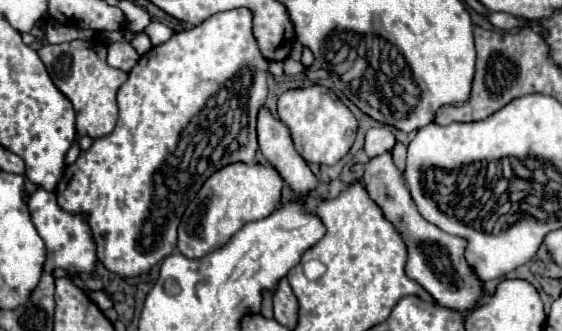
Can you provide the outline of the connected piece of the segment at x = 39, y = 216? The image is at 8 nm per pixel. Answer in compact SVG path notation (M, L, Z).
M37 188L33 194L29 194L27 208L31 214L33 226L37 228L39 236L45 242L45 264L43 264L45 272L51 272L55 268L63 268L69 274L79 274L79 272L91 274L91 272L95 272L99 260L97 260L95 238L93 238L93 232L91 232L89 222L87 222L87 214L65 212L57 204L57 194L47 192L43 188Z

